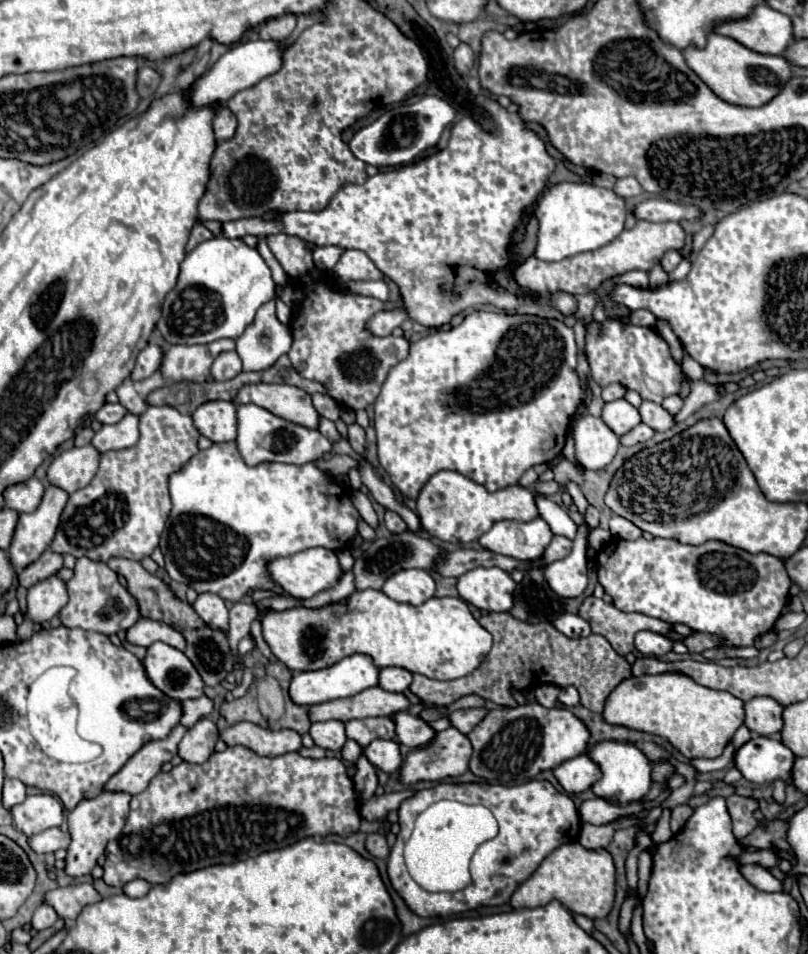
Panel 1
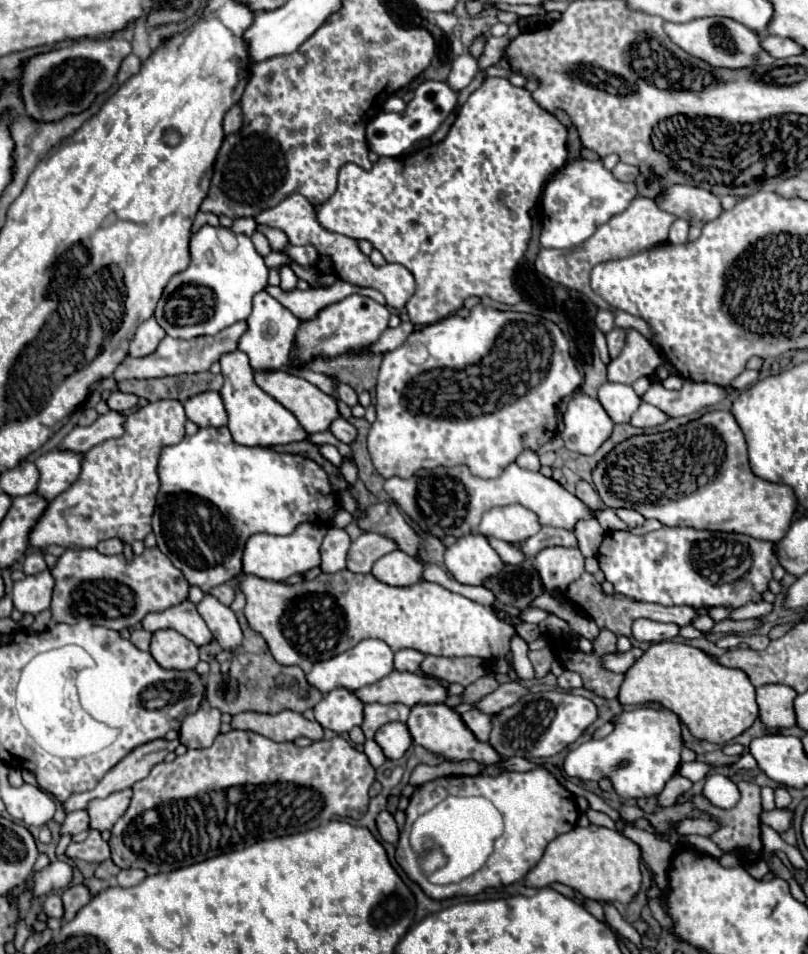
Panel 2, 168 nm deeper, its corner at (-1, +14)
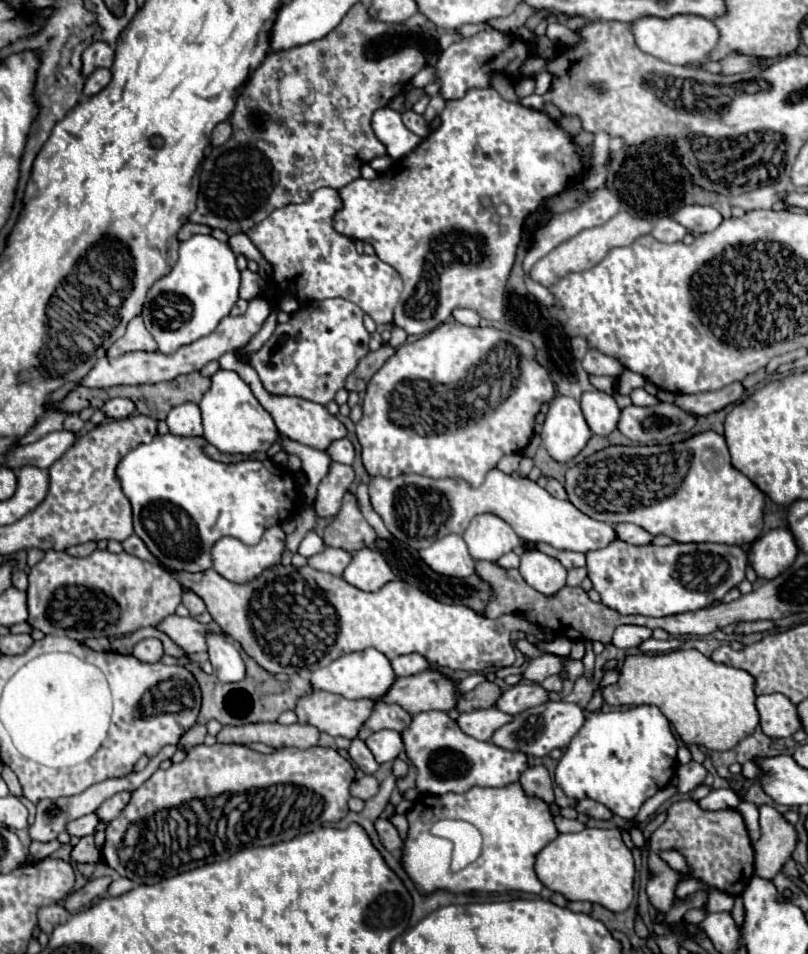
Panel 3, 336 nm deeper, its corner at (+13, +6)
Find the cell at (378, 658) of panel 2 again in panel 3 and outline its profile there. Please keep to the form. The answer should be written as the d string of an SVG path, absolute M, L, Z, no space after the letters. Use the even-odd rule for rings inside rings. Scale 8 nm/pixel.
M369 647L365 651L357 651L357 653L349 653L339 657L337 661L333 661L327 667L321 667L317 671L311 673L311 685L315 689L321 691L329 691L329 693L339 693L347 699L383 699L387 695L387 691L391 689L391 685L395 683L395 671L391 667L391 661L377 649Z

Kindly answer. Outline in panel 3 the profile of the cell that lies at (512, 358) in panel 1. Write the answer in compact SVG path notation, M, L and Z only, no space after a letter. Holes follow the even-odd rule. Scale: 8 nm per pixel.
M457 321L443 323L437 329L433 329L431 333L427 333L425 337L417 339L415 343L405 343L403 347L399 347L399 351L369 381L367 391L365 391L365 399L363 399L363 417L357 423L357 439L361 443L363 465L365 465L365 469L371 477L377 477L377 475L381 475L381 477L399 477L403 473L417 473L417 475L433 477L433 479L447 479L447 477L463 479L469 485L477 487L485 479L487 471L491 471L503 455L521 453L525 449L525 445L529 443L529 439L533 435L535 415L539 413L541 405L545 401L551 401L553 397L555 397L555 385L549 377L549 371L535 361L535 347L527 339L505 333L505 331L499 331L499 329L491 329L491 327L473 329L473 327L465 327Z

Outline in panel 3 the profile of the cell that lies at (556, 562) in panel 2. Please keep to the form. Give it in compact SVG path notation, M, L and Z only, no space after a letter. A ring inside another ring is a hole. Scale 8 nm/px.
M537 549L525 551L521 555L519 571L527 585L531 585L543 595L555 595L559 589L565 587L567 569L559 563L559 559L549 557Z

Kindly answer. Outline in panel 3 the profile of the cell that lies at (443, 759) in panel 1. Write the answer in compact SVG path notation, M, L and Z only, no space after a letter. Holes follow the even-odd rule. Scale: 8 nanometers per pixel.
M493 707L493 709L479 709L473 713L461 713L457 721L459 721L459 727L467 735L479 741L489 741L497 729L511 723L513 719L515 719L513 715L503 713L497 707Z

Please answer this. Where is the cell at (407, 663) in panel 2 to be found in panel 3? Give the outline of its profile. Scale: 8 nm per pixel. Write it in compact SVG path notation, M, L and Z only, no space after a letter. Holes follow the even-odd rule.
M409 653L409 655L399 655L391 661L397 677L405 677L405 675L415 675L415 673L421 673L425 669L429 669L429 661L419 655L419 653Z

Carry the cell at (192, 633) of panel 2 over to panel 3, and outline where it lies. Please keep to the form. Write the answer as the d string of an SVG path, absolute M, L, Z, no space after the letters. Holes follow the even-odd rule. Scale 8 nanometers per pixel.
M169 615L165 621L157 625L161 631L165 631L181 649L185 649L189 655L207 651L205 637L209 633L225 635L217 623L199 623L193 617L177 617Z

